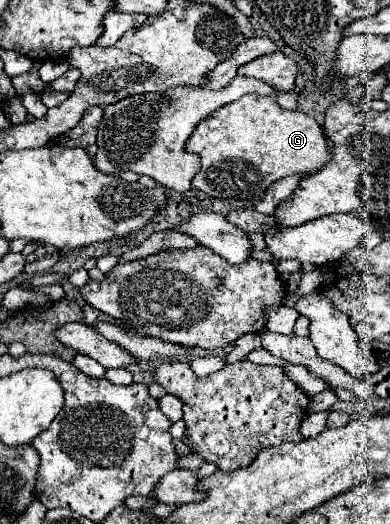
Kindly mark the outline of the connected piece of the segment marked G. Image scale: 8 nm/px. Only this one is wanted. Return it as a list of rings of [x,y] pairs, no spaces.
[[[246,94],[240,100],[218,108],[206,120],[202,120],[186,142],[186,152],[196,152],[202,160],[198,174],[192,178],[192,186],[204,194],[216,198],[260,198],[266,188],[290,174],[306,174],[320,170],[330,160],[322,126],[308,114],[290,112],[280,108],[276,98]]]

